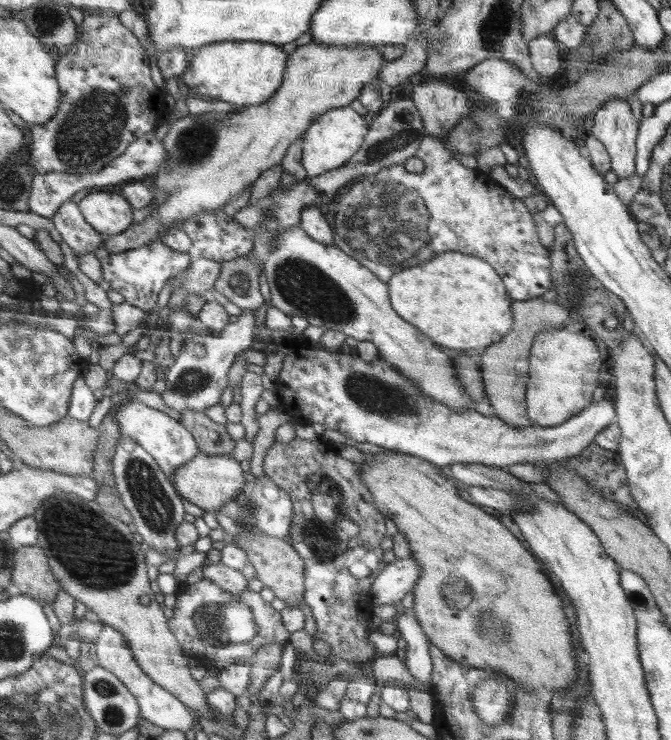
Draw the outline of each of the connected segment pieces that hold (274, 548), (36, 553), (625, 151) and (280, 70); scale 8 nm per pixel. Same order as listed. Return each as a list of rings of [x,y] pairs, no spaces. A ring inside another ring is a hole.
[[[244,528],[238,536],[232,540],[238,548],[241,548],[248,555],[249,561],[255,568],[257,577],[263,582],[264,587],[271,588],[275,598],[286,601],[290,607],[298,606],[298,600],[304,594],[304,562],[296,554],[297,549],[293,545],[286,544],[284,539],[267,535],[264,533],[250,532],[252,528]]]
[[[38,545],[25,546],[17,548],[16,556],[15,591],[52,605],[61,586],[50,572],[45,552]]]
[[[609,100],[594,112],[594,135],[605,146],[612,172],[618,179],[635,174],[635,140],[640,119],[632,114],[629,102]]]
[[[250,40],[211,43],[189,56],[180,83],[188,88],[192,96],[224,100],[236,107],[256,106],[266,103],[276,94],[283,82],[288,60],[276,44]]]

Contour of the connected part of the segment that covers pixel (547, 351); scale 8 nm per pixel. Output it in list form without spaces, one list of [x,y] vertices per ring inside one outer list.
[[[566,327],[540,331],[533,342],[532,354],[529,356],[529,386],[525,401],[530,420],[542,427],[555,427],[560,422],[573,419],[574,416],[585,411],[592,402],[594,388],[598,388],[600,366],[602,366],[602,358],[600,358],[596,344],[590,338],[590,334],[586,338],[582,330],[578,328],[570,330]]]

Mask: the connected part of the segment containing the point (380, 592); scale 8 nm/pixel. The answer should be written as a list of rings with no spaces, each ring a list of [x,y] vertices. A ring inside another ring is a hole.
[[[412,555],[384,564],[382,572],[371,585],[371,595],[375,606],[401,601],[408,592],[413,590],[421,572],[421,566]]]

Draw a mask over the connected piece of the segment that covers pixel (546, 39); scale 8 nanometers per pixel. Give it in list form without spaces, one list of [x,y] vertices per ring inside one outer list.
[[[541,35],[529,43],[529,56],[534,70],[547,81],[557,75],[562,68],[562,52],[557,42],[547,35]]]

